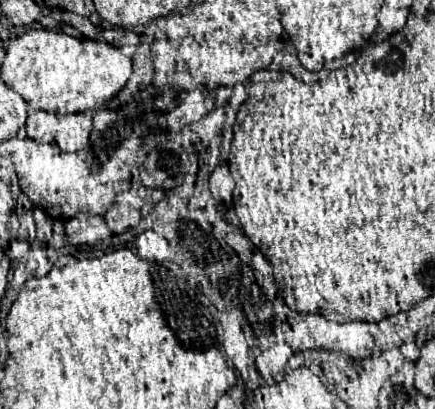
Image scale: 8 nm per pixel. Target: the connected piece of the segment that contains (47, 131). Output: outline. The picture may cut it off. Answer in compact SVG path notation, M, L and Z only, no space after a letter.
M30 111L26 117L24 133L36 143L52 143L56 133L56 115L46 111Z

